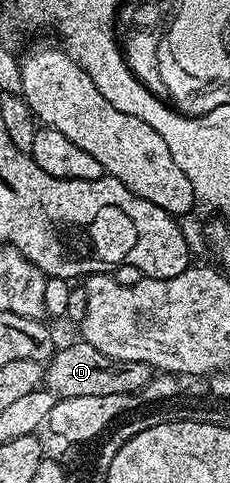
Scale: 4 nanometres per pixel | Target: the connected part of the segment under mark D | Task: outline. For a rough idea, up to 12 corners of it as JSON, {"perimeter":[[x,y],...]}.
{"perimeter":[[77,339],[45,365],[60,398],[140,394],[155,373]]}

